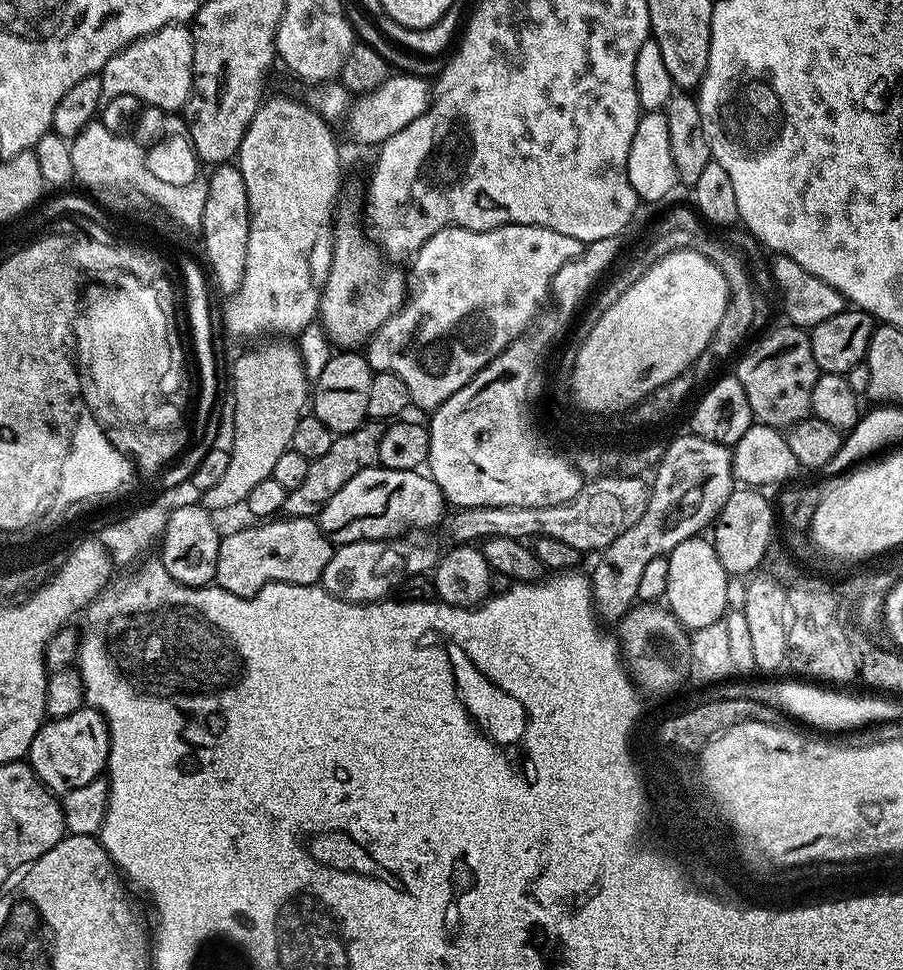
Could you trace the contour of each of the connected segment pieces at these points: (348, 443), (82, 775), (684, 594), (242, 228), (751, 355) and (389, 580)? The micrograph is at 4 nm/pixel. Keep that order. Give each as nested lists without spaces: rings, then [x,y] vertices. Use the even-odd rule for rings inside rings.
[[[367,419],[354,430],[339,433],[333,439],[330,450],[322,454],[322,458],[308,461],[306,479],[288,492],[282,509],[283,515],[298,518],[319,517],[322,506],[326,506],[326,502],[330,502],[330,498],[334,498],[334,494],[338,494],[338,490],[342,490],[342,486],[346,486],[346,482],[354,478],[354,474],[362,474],[362,470],[377,467],[378,446],[382,442],[384,430],[385,425],[381,421]]]
[[[85,706],[74,710],[74,714],[66,714],[66,718],[41,724],[34,742],[30,742],[26,763],[49,792],[63,794],[100,778],[108,763],[109,750],[108,724],[99,712]]]
[[[703,535],[691,536],[686,542],[678,542],[678,546],[674,546],[674,550],[668,553],[667,558],[670,578],[666,578],[663,599],[673,618],[685,630],[695,630],[721,623],[730,608],[728,605],[730,577],[722,562],[718,562],[718,554],[711,539]]]
[[[232,162],[215,165],[207,177],[206,210],[202,210],[198,232],[204,235],[206,268],[214,281],[214,288],[221,292],[221,297],[227,298],[242,286],[242,274],[246,270],[246,238],[250,234],[246,182],[242,182],[239,167]]]
[[[795,326],[783,327],[766,333],[757,344],[749,343],[748,353],[737,362],[734,375],[742,390],[746,390],[753,421],[787,430],[799,420],[809,419],[812,411],[810,394],[814,394],[814,382],[821,371],[810,350],[809,333]]]
[[[401,534],[391,540],[363,540],[339,545],[333,551],[330,562],[326,562],[326,570],[320,575],[320,584],[331,596],[339,600],[349,600],[351,604],[371,604],[374,600],[385,599],[391,588],[399,586],[403,580],[411,581],[414,576],[428,574],[436,567],[438,551],[436,544],[428,534]]]

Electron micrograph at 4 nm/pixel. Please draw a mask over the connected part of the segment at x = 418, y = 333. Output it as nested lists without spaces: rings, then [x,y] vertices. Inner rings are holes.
[[[504,224],[485,232],[444,228],[440,235],[431,236],[417,250],[411,261],[412,280],[410,276],[410,291],[404,304],[367,341],[368,365],[373,372],[398,374],[398,378],[406,382],[415,407],[436,409],[533,327],[549,299],[554,274],[579,255],[581,249],[578,238],[558,234],[558,230],[546,230],[537,224]]]

